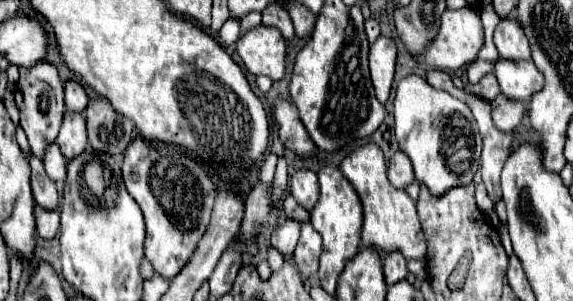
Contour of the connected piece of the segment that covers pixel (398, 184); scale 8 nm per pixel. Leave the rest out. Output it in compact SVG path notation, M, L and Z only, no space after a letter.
M397 150L391 160L389 160L389 182L395 188L405 188L407 184L411 184L413 178L413 166L411 160L407 158L407 154L403 154L401 150Z

